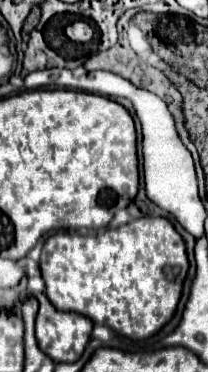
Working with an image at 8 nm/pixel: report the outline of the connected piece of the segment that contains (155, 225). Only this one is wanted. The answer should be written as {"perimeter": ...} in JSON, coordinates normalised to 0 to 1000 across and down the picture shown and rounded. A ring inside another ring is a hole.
{"perimeter":[[[673,583],[673,589],[644,589],[644,594],[625,594],[625,599],[606,599],[567,616],[510,616],[481,632],[337,632],[337,626],[308,626],[308,621],[279,621],[279,626],[240,632],[212,648],[212,664],[202,664],[192,728],[202,728],[202,750],[221,761],[221,793],[269,831],[385,841],[385,847],[423,852],[442,868],[510,874],[538,890],[558,890],[577,901],[606,901],[625,911],[702,911],[702,906],[760,895],[827,858],[827,847],[846,836],[846,820],[865,809],[865,793],[875,793],[875,761],[894,750],[894,734],[904,734],[904,691],[894,691],[894,664],[885,664],[875,637],[846,626],[846,616],[827,610],[827,599],[798,583]]]}

